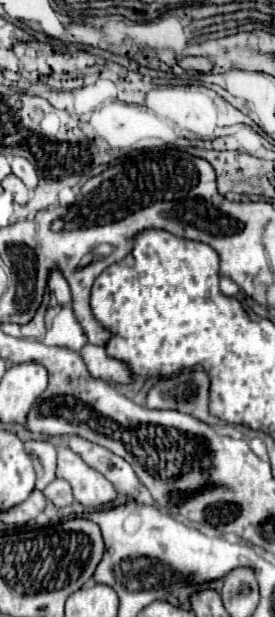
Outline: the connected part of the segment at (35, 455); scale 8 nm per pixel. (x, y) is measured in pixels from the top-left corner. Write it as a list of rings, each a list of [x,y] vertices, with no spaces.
[[[27,441],[27,455],[33,459],[37,473],[37,489],[45,489],[55,479],[55,447],[49,441]]]

